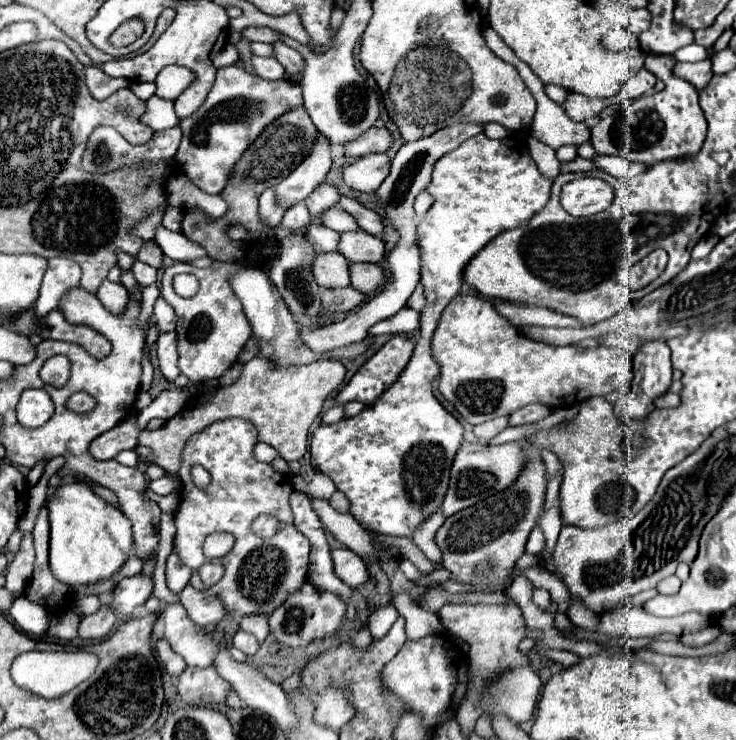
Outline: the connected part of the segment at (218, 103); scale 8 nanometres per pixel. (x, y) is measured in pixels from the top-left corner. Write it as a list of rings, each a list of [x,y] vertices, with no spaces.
[[[240,66],[219,68],[216,82],[208,92],[206,102],[192,114],[180,120],[182,144],[176,154],[176,162],[184,174],[206,194],[220,194],[226,186],[232,166],[240,160],[250,142],[284,112],[302,106],[300,84],[288,80],[264,80],[248,74]]]

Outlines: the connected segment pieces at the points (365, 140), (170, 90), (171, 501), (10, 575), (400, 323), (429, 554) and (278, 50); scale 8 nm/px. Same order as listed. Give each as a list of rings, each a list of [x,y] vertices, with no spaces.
[[[370,128],[362,136],[358,136],[358,140],[352,140],[350,144],[346,144],[342,148],[344,148],[344,156],[362,158],[372,152],[386,152],[390,142],[392,142],[392,138],[386,128]]]
[[[168,66],[156,78],[156,96],[174,102],[180,96],[180,92],[186,86],[190,86],[192,80],[194,80],[194,74],[190,70],[180,66]]]
[[[146,490],[146,496],[150,498],[150,500],[154,500],[158,506],[160,506],[160,510],[162,512],[170,512],[170,514],[174,514],[178,508],[178,502],[180,502],[180,498],[178,498],[178,494],[168,494],[168,496],[159,496],[152,492],[152,490]]]
[[[32,534],[22,536],[20,548],[14,554],[12,562],[6,568],[6,584],[4,588],[10,592],[24,590],[30,582],[32,576],[32,566],[34,566],[34,546],[32,546]]]
[[[402,308],[398,314],[390,316],[388,320],[382,320],[370,328],[372,336],[380,334],[410,334],[420,328],[420,312],[414,312],[410,308]]]
[[[436,512],[436,514],[432,514],[418,530],[416,530],[416,534],[414,534],[414,542],[416,542],[416,546],[426,554],[426,558],[428,560],[434,560],[434,562],[440,562],[440,548],[436,546],[436,542],[434,542],[434,534],[436,534],[436,530],[444,524],[444,516],[442,516],[442,512]]]
[[[274,42],[272,48],[274,48],[274,58],[276,58],[288,72],[302,72],[304,60],[302,60],[302,54],[300,54],[298,50],[288,48],[288,46],[282,44],[282,42]]]

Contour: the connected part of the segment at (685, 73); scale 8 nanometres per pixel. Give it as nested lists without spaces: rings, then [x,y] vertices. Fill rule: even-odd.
[[[702,60],[702,62],[696,62],[696,64],[674,64],[672,68],[674,76],[694,84],[694,88],[698,92],[702,92],[702,88],[706,88],[706,84],[710,82],[710,76],[712,76],[712,70],[710,70],[710,60]]]

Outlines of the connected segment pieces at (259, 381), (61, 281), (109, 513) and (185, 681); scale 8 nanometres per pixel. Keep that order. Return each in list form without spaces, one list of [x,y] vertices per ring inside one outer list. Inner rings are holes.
[[[254,356],[244,364],[242,376],[234,384],[230,384],[230,388],[220,386],[214,390],[212,400],[204,404],[188,404],[182,412],[166,420],[166,424],[154,432],[142,430],[138,444],[150,448],[150,454],[142,460],[146,464],[156,464],[170,474],[178,474],[188,438],[194,436],[194,432],[202,432],[210,424],[228,418],[242,418],[252,422],[258,430],[258,442],[266,442],[276,448],[286,462],[300,460],[306,452],[308,430],[312,422],[322,412],[324,400],[342,386],[344,374],[344,364],[338,360],[318,360],[306,366],[276,368],[268,358]]]
[[[56,256],[48,260],[48,270],[42,280],[40,296],[36,300],[36,314],[44,316],[50,310],[54,310],[60,302],[60,298],[66,294],[66,290],[80,284],[80,268],[74,260],[66,256]]]
[[[66,482],[54,492],[46,508],[50,514],[50,570],[60,582],[74,584],[74,586],[90,586],[90,584],[110,580],[120,572],[122,564],[126,564],[130,556],[132,524],[116,506],[96,496],[82,482]]]
[[[188,666],[178,676],[178,694],[186,704],[192,706],[210,706],[210,704],[222,704],[226,698],[226,692],[230,684],[222,680],[214,666],[210,668],[194,668]]]

